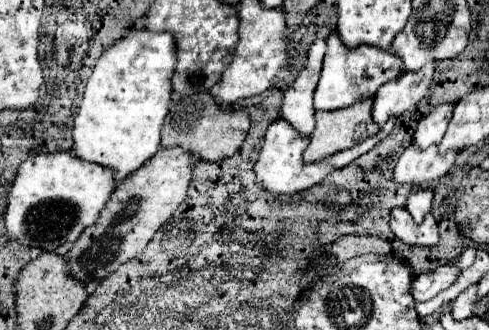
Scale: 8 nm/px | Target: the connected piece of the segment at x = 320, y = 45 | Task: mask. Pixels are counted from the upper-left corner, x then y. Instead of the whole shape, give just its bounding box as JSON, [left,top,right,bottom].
[281,39,327,135]

